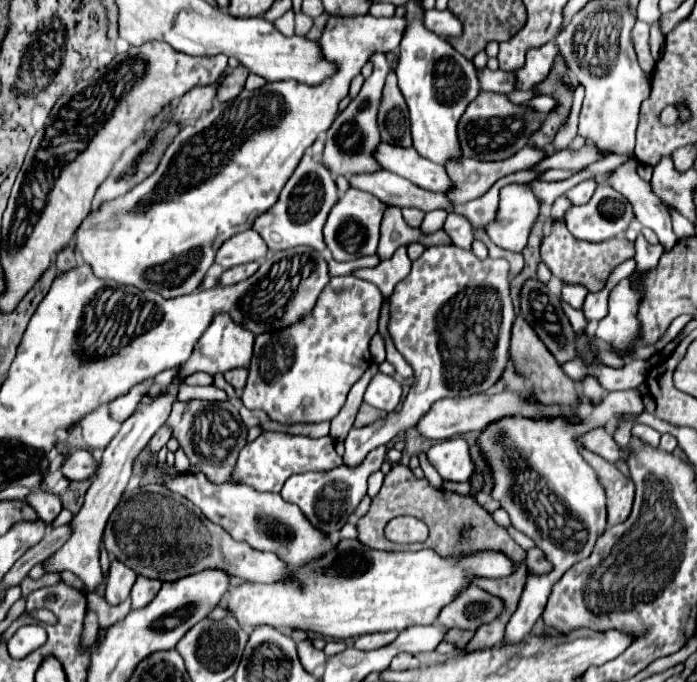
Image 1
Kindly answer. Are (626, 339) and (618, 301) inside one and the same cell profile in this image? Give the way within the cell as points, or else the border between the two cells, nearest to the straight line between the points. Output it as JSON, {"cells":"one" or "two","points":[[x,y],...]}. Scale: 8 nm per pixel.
{"cells":"one","points":[[622,320]]}

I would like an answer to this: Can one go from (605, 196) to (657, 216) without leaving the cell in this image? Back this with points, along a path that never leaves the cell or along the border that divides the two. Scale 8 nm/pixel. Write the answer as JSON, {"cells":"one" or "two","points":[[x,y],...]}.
{"cells":"two","points":[[609,185],[617,190],[617,192],[621,192],[633,205],[635,219],[631,221],[628,229]]}

